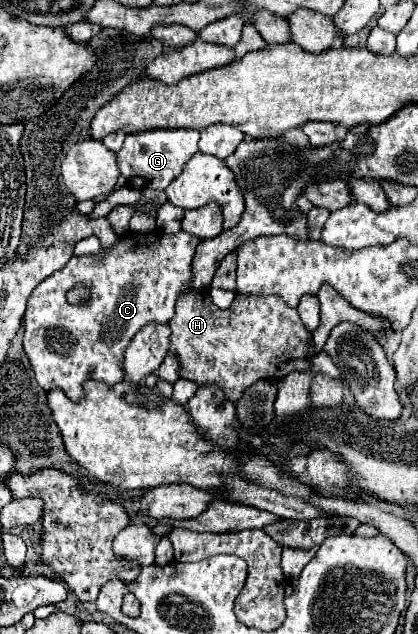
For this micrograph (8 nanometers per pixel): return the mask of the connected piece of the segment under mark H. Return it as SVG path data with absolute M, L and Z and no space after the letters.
M208 290L204 292L186 292L180 294L176 302L176 314L168 322L172 328L170 336L170 352L174 352L180 360L180 376L204 384L220 384L228 400L238 402L246 388L250 388L258 380L280 380L288 372L308 372L308 348L312 340L312 332L302 324L296 308L290 308L280 300L280 296L244 296L238 294L228 310L220 310L212 300Z

